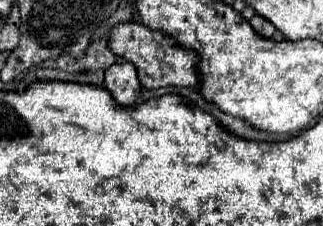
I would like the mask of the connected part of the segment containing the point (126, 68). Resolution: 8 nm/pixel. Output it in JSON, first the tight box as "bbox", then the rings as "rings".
{"bbox":[105,61,141,105],"rings":[[[117,61],[105,71],[105,89],[111,91],[119,105],[133,105],[141,91],[135,65],[129,61]]]}

